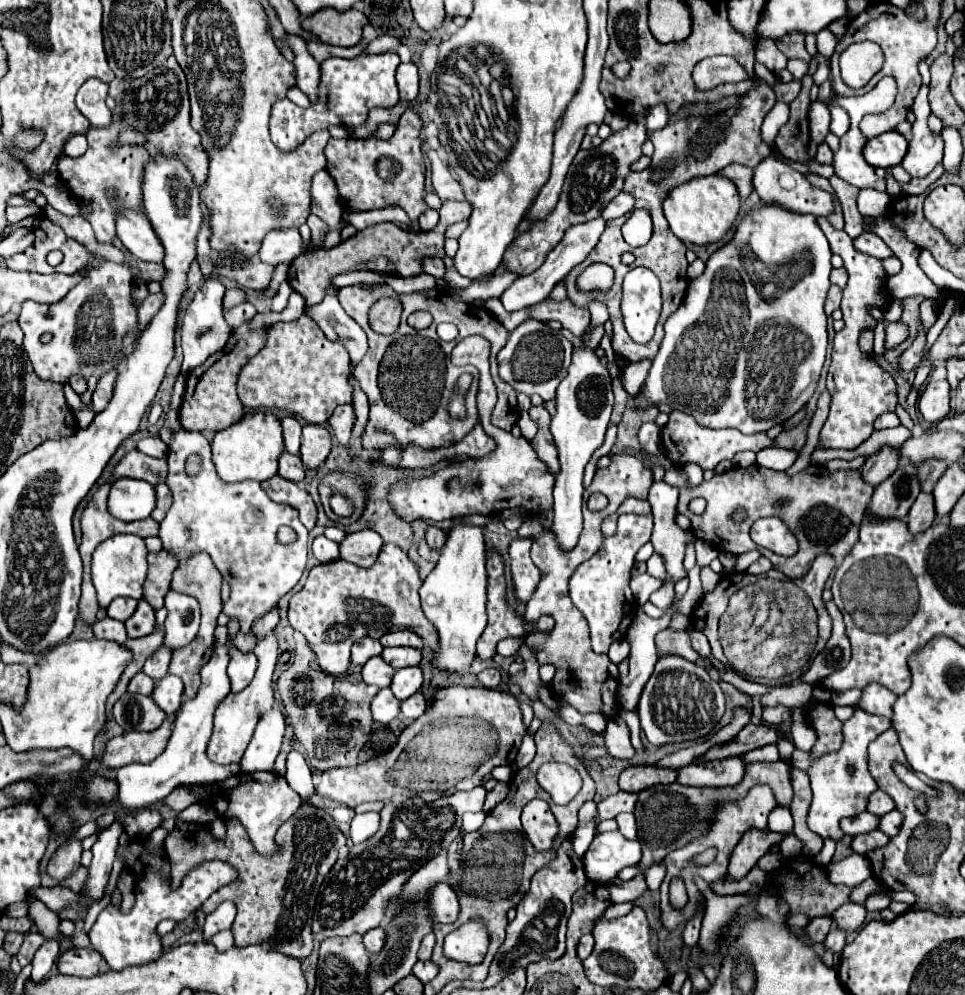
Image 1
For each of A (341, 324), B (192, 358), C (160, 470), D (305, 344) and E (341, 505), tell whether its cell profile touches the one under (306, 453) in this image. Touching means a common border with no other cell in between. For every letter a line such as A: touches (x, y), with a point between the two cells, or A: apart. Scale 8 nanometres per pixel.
A: apart
B: apart
C: apart
D: touches (313, 424)
E: apart

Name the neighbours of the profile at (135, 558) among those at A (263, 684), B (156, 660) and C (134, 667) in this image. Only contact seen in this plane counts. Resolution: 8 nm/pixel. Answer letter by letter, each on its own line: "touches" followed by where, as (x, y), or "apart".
A: apart
B: apart
C: apart

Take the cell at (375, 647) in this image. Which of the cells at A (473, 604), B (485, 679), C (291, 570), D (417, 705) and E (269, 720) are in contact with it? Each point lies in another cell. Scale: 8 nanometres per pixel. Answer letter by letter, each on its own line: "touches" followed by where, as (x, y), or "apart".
A: apart
B: apart
C: apart
D: apart
E: apart

